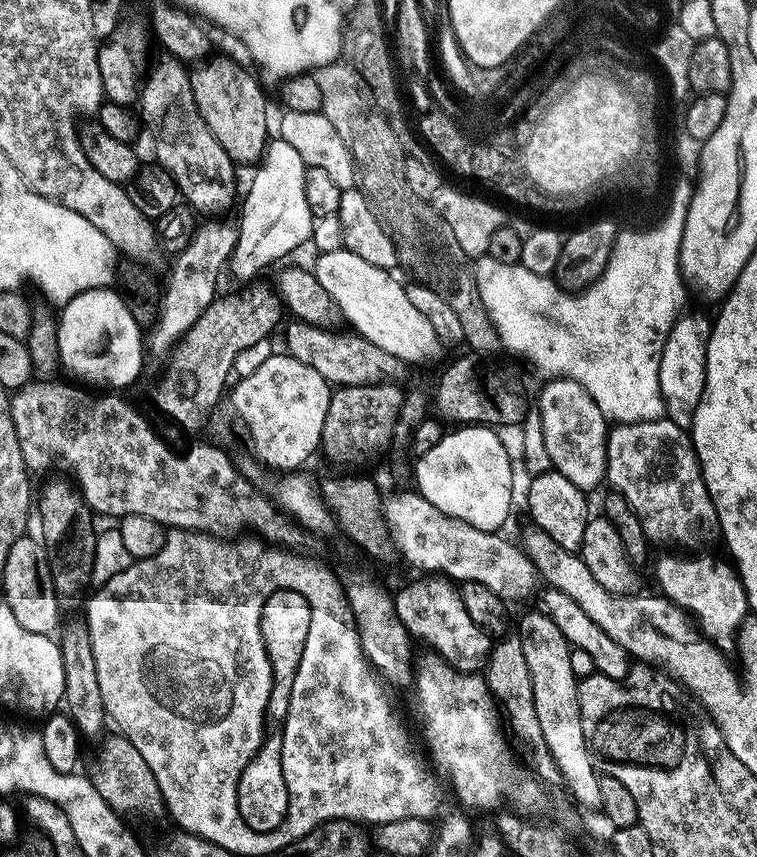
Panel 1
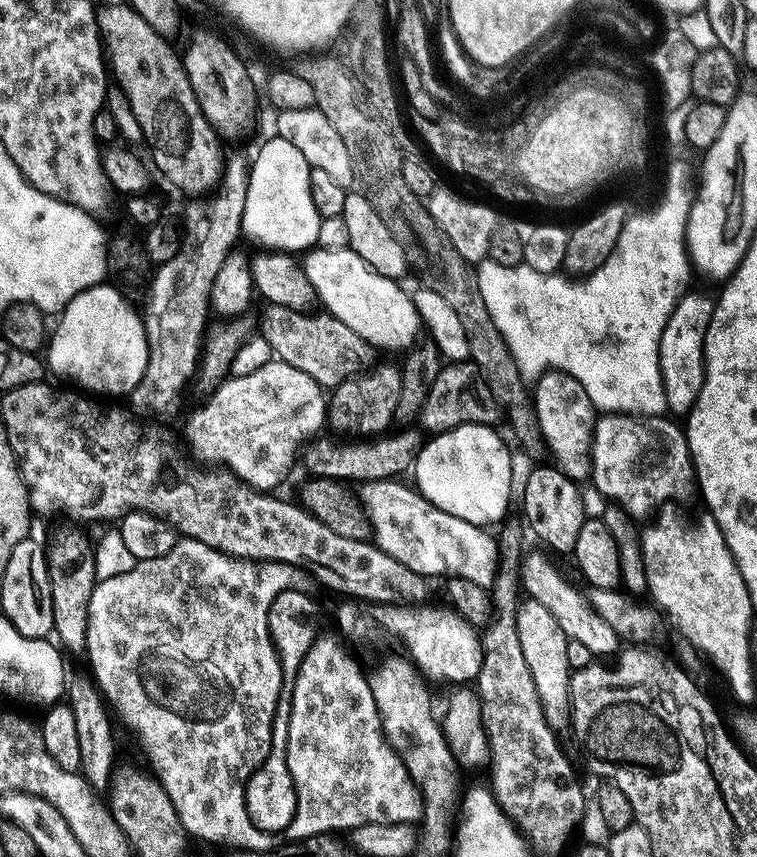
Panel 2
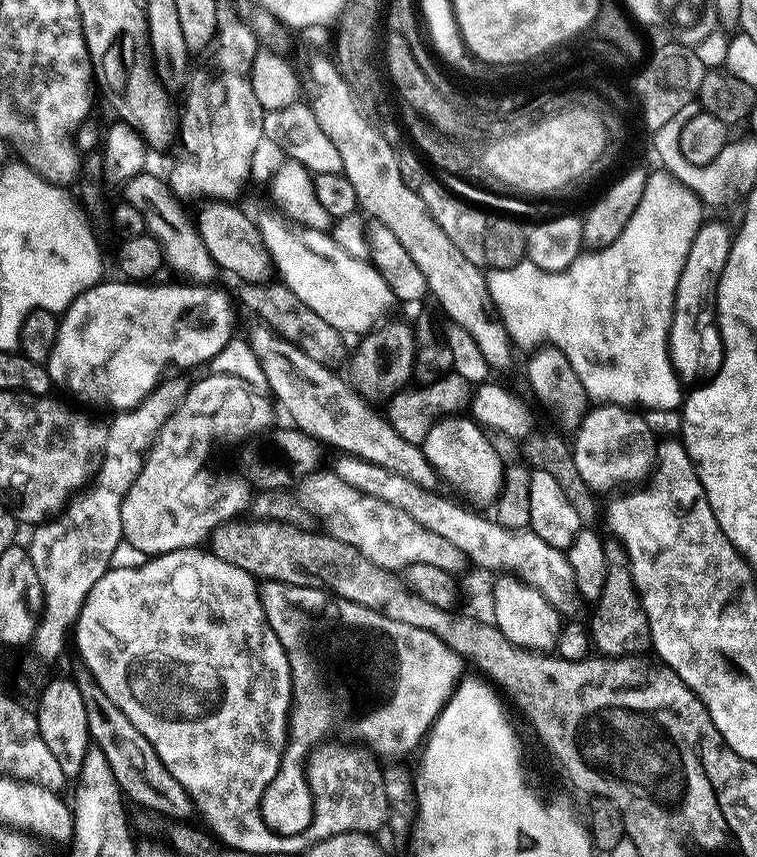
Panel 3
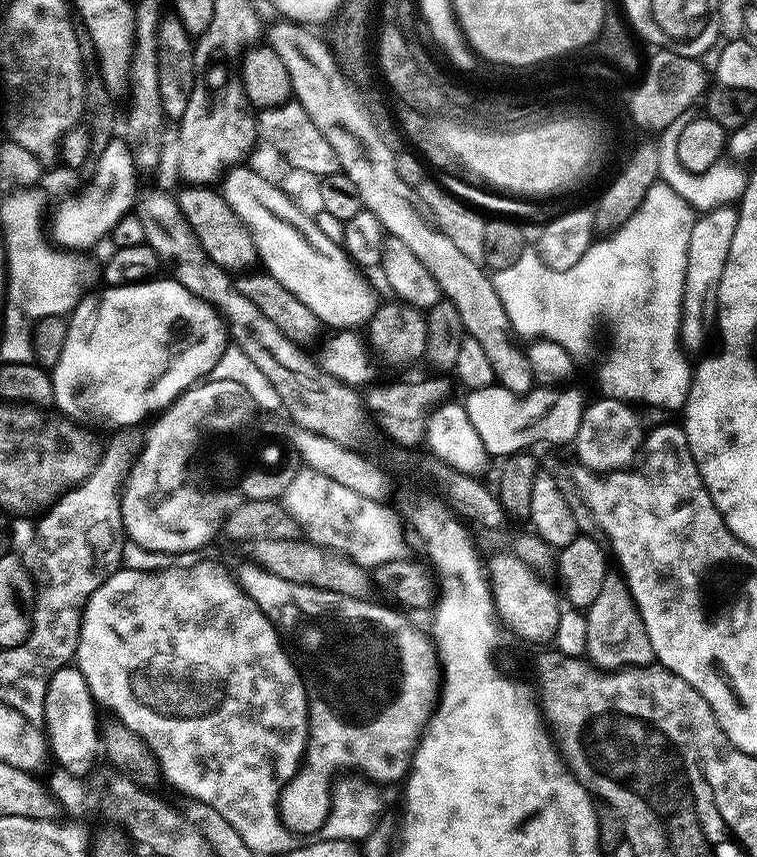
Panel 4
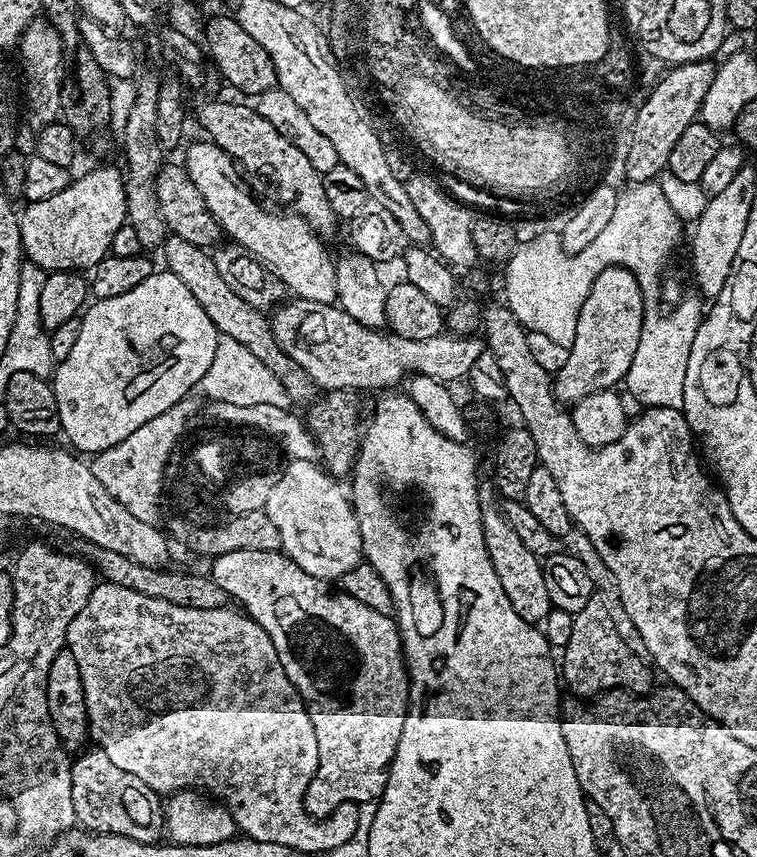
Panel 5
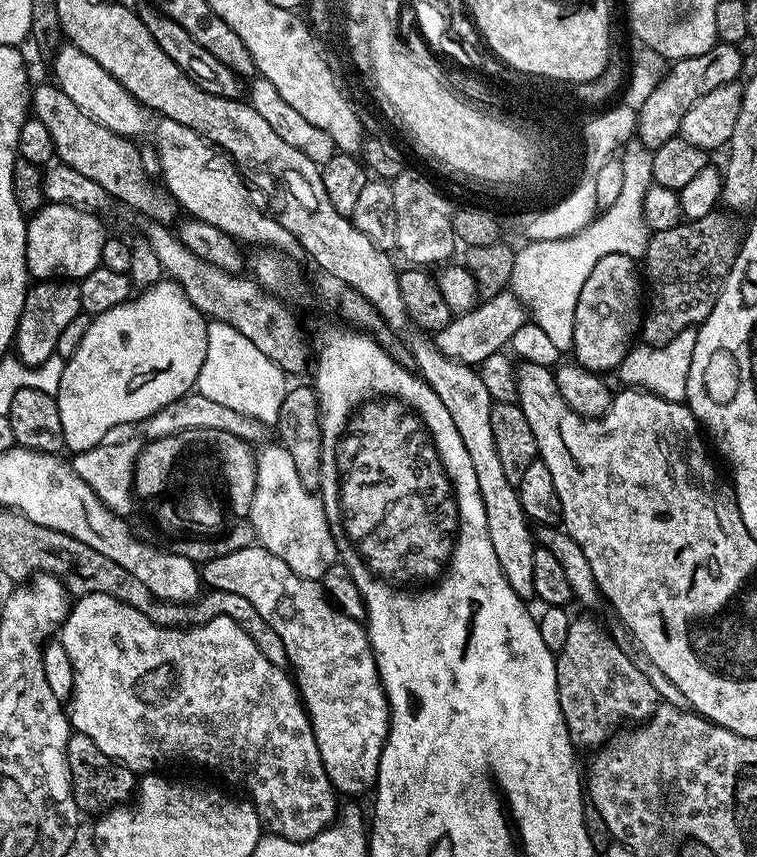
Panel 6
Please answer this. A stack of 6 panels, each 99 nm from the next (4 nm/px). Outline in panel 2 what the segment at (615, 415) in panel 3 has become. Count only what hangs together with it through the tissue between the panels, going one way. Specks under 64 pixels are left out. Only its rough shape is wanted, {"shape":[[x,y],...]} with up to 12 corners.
{"shape":[[604,414],[590,484],[632,516],[671,501],[681,425]]}

